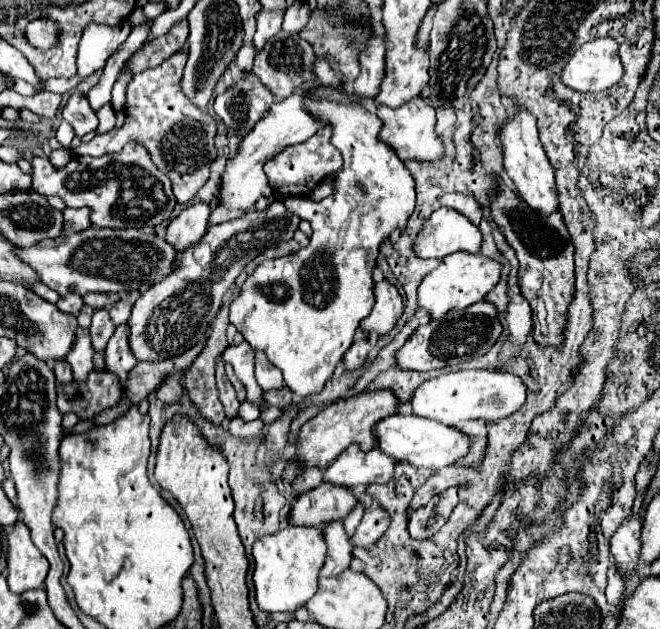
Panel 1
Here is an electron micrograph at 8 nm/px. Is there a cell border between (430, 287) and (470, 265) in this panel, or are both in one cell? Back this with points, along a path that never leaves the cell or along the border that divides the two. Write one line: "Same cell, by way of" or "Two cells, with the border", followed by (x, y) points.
Same cell, by way of (455, 281)

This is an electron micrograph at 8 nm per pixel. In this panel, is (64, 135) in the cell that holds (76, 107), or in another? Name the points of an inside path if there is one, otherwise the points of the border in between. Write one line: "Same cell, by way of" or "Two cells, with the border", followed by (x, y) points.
Two cells, with the border (61, 119), (65, 119), (67, 122), (69, 122), (69, 124), (73, 125), (73, 128), (75, 129), (75, 137)

